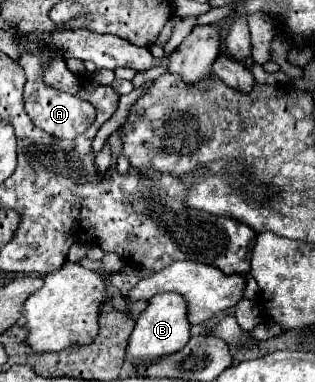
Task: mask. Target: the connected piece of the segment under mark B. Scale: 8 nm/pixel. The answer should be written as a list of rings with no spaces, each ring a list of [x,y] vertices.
[[[162,293],[148,301],[146,311],[140,313],[136,319],[134,331],[128,341],[126,349],[126,361],[132,365],[138,363],[150,363],[162,357],[168,357],[172,353],[178,353],[190,339],[190,323],[186,319],[186,303],[180,295],[174,293]]]

